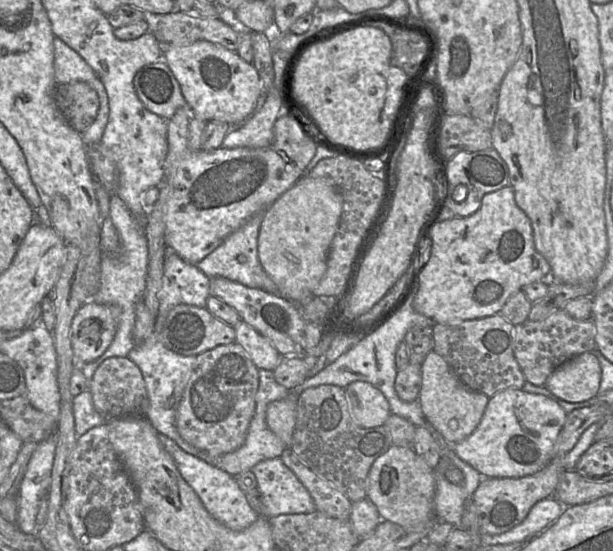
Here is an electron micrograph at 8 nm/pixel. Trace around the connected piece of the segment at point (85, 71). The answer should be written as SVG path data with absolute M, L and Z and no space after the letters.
M57 37L54 38L53 46L55 85L85 82L96 91L98 98L99 94L106 93L95 72L77 52Z

